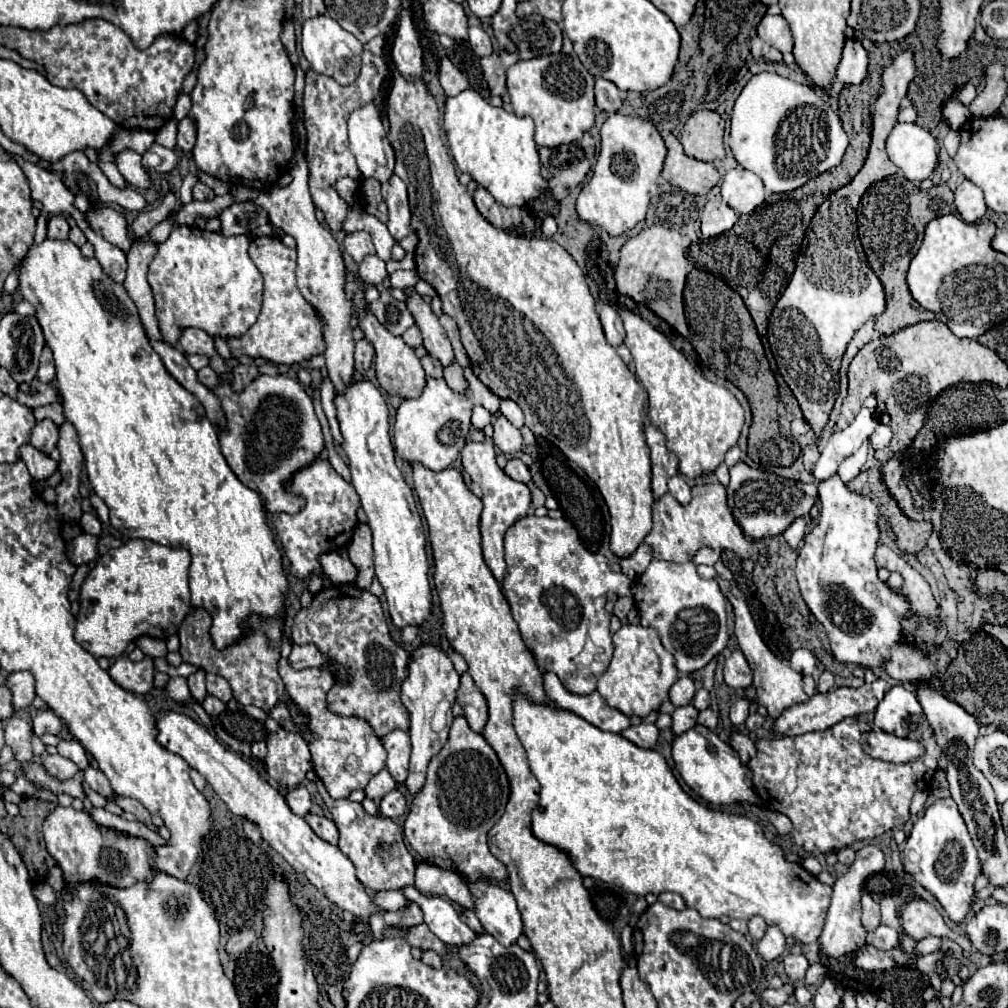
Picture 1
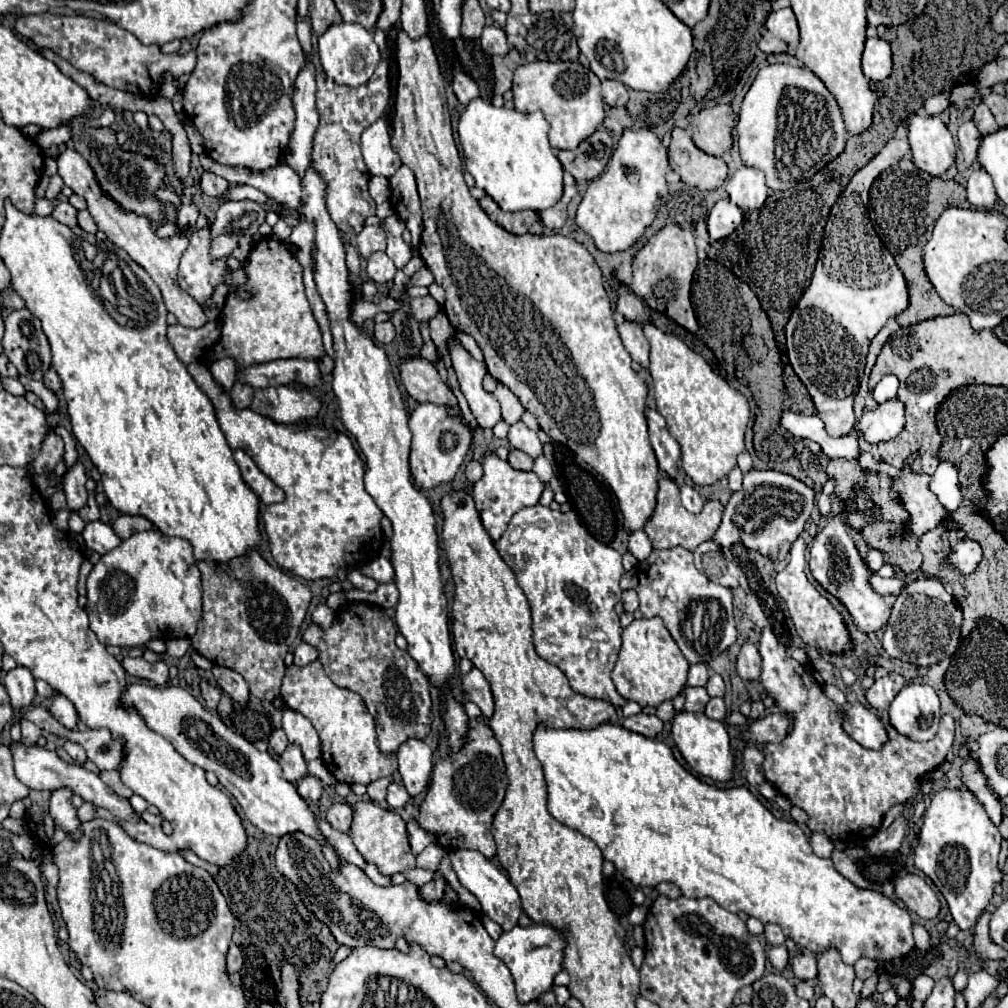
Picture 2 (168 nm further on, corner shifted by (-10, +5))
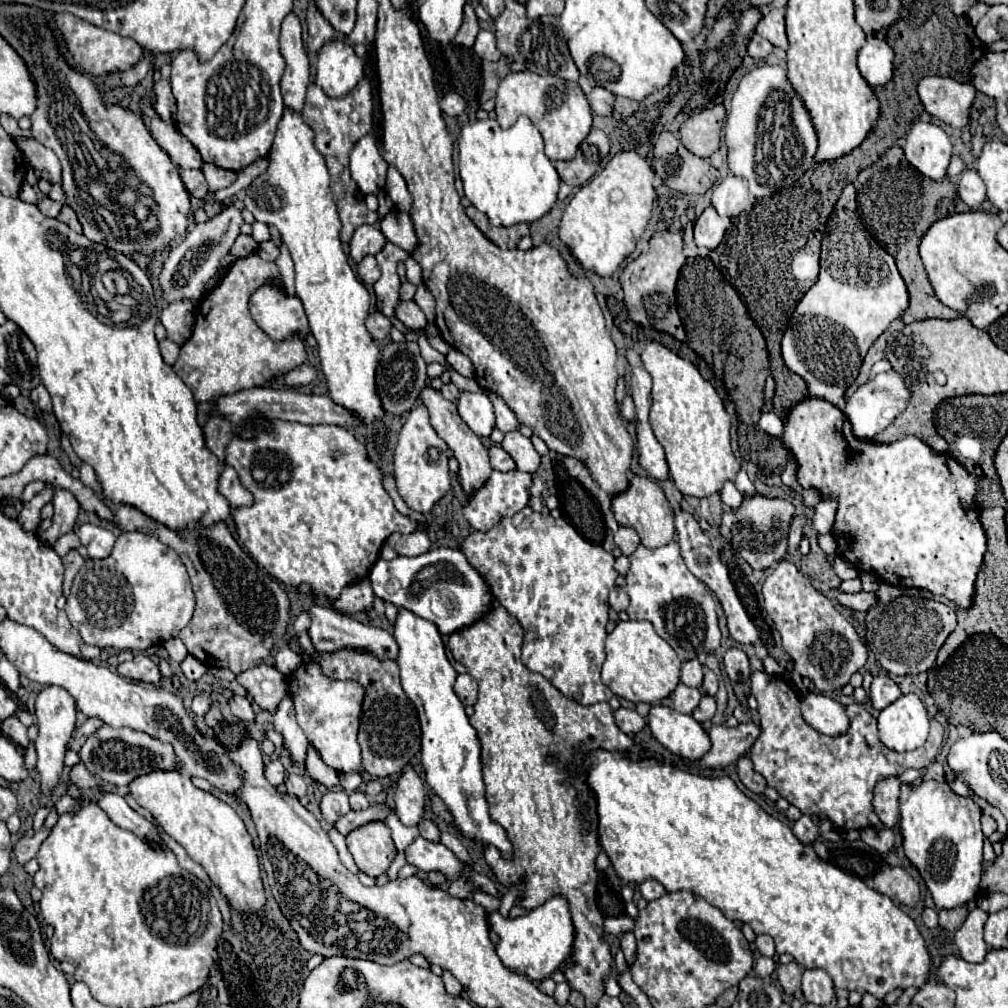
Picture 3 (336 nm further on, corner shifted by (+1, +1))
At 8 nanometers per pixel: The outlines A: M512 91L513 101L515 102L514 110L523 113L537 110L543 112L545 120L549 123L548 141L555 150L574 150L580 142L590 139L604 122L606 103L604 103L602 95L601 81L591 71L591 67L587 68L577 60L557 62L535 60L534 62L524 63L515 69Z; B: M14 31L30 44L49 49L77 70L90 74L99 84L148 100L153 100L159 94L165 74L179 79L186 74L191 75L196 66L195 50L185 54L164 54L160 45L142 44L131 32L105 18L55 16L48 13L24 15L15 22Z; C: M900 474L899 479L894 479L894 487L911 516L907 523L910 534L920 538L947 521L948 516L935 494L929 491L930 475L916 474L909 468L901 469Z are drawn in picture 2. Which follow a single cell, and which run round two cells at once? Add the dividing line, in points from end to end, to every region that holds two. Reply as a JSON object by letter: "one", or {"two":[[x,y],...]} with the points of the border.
{"A":"one","B":"one","C":"one"}

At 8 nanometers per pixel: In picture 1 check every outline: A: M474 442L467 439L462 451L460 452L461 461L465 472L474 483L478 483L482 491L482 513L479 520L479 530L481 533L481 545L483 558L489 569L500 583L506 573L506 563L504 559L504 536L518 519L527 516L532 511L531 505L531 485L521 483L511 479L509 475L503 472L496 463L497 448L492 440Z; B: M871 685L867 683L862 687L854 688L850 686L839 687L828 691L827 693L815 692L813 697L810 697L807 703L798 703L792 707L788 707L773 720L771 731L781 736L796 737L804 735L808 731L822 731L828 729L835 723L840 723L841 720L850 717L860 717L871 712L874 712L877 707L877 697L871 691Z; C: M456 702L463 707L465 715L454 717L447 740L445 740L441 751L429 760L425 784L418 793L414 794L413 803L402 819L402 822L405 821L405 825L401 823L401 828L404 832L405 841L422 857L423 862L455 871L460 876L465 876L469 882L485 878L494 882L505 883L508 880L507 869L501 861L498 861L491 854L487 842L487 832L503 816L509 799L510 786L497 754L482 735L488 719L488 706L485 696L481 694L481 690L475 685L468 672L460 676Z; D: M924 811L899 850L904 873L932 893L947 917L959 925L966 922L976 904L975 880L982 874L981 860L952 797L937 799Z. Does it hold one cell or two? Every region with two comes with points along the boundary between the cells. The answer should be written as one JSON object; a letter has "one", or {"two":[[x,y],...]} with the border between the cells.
{"A":"one","B":"one","C":{"two":[[464,715],[468,724],[475,731],[481,733]]},"D":"one"}

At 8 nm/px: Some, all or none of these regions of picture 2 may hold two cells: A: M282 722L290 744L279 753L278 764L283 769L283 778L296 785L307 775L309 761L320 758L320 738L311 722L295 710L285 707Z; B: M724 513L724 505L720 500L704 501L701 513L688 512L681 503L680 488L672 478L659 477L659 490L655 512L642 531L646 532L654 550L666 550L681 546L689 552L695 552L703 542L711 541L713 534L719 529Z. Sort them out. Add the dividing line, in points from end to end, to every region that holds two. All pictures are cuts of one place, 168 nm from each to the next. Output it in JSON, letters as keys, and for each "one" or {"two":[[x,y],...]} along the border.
{"A":{"two":[[290,743],[292,742],[299,746],[302,755],[308,762]]},"B":"one"}

